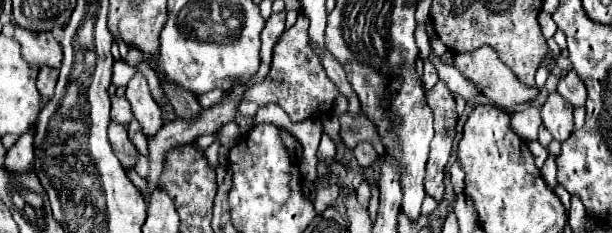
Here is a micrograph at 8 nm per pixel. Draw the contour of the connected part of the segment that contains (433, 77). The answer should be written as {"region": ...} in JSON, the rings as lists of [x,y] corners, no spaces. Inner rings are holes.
{"region":[[[424,60],[424,72],[422,72],[422,82],[424,82],[424,90],[430,92],[434,88],[434,84],[438,82],[438,74],[436,68],[430,60]]]}

